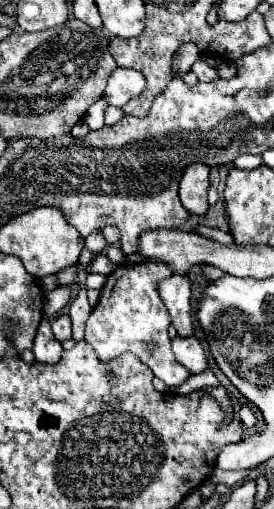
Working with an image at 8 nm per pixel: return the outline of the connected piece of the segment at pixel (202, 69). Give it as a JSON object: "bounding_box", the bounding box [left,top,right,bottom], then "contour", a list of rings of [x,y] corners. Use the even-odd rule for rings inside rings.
{"bounding_box":[192,58,218,82],"contour":[[[198,58],[192,66],[192,72],[198,76],[200,82],[212,82],[218,78],[218,72],[204,60],[204,58]]]}

